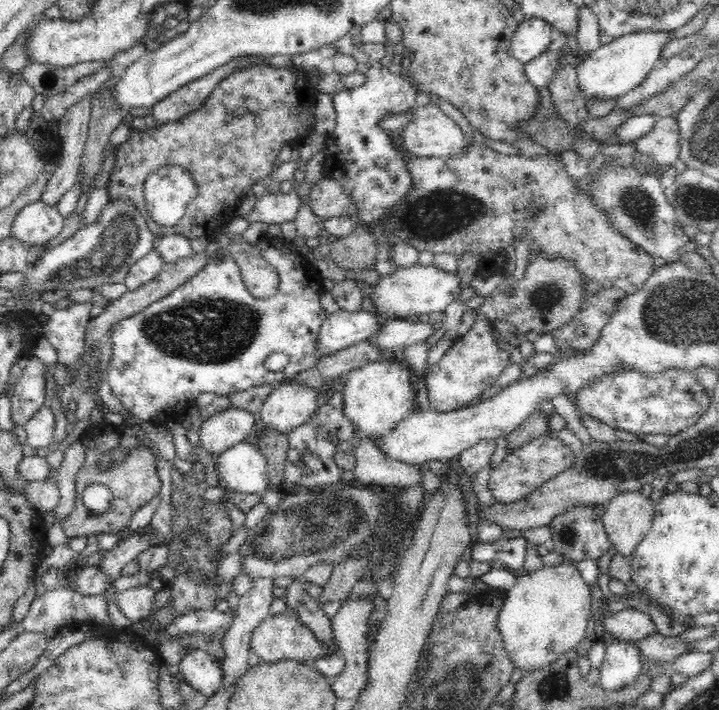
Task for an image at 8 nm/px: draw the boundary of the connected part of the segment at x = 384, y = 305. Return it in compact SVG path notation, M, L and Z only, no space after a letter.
M414 264L410 268L399 268L393 274L384 276L376 286L370 288L370 299L378 309L377 314L383 320L404 319L406 316L443 312L452 302L455 302L463 288L457 272L445 272L436 266L420 266Z

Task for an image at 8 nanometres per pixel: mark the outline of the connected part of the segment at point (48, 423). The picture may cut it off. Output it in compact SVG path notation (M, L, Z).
M49 402L32 415L32 418L24 425L27 432L27 444L32 448L44 448L52 442L56 432L56 416L52 412Z

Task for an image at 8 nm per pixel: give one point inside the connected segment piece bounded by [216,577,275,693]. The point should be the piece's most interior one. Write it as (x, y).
(254, 606)

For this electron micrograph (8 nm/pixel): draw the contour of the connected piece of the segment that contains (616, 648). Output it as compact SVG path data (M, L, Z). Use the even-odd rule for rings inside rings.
M607 638L598 684L608 691L624 688L642 674L642 659L642 651L633 641Z

